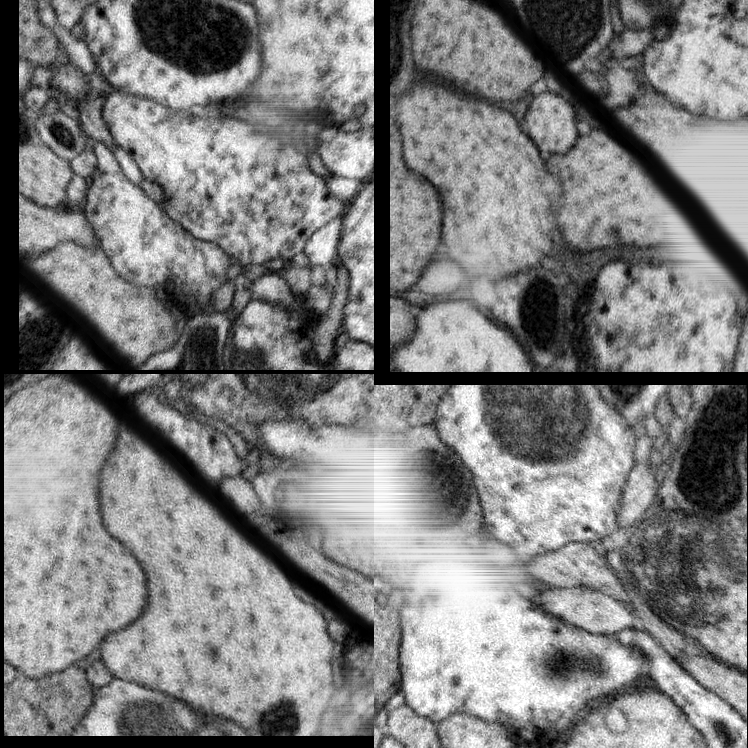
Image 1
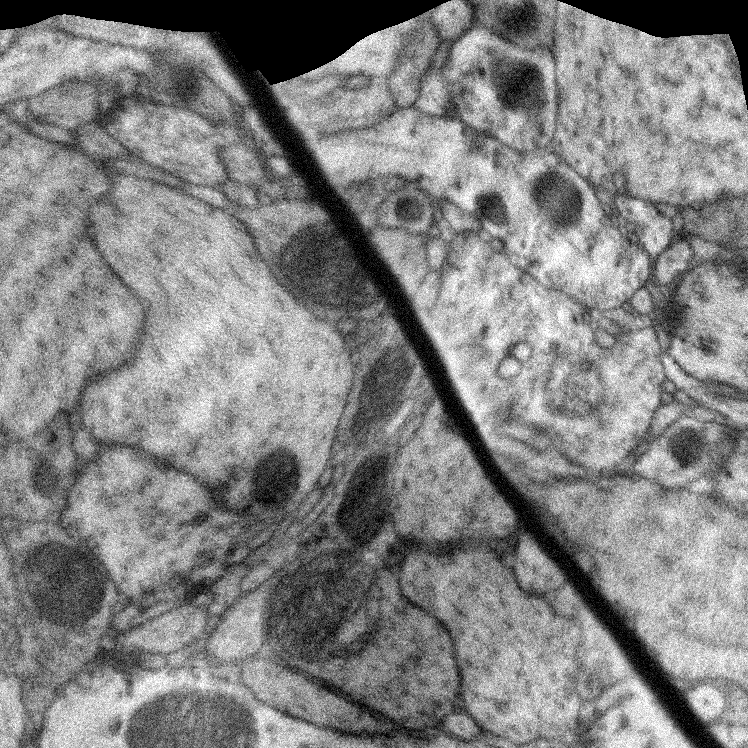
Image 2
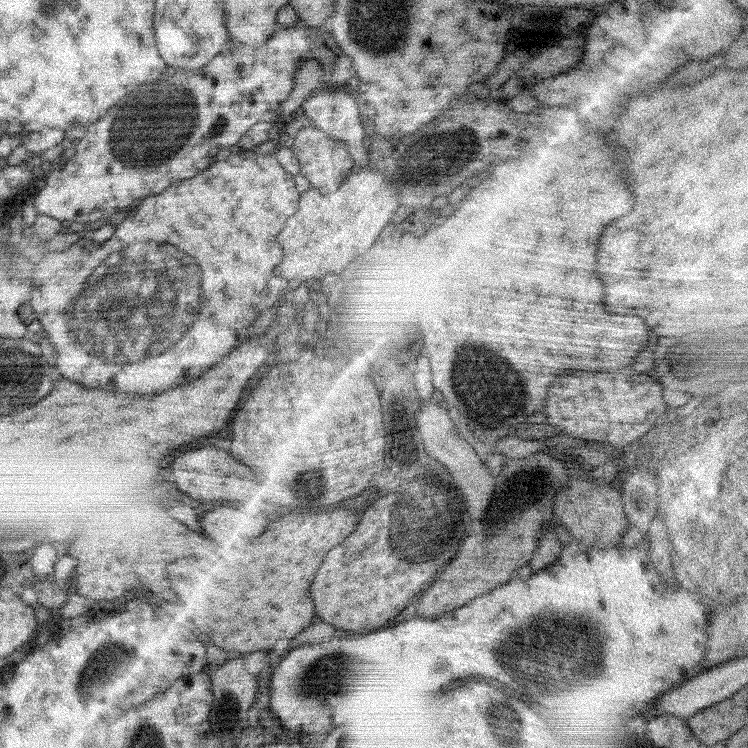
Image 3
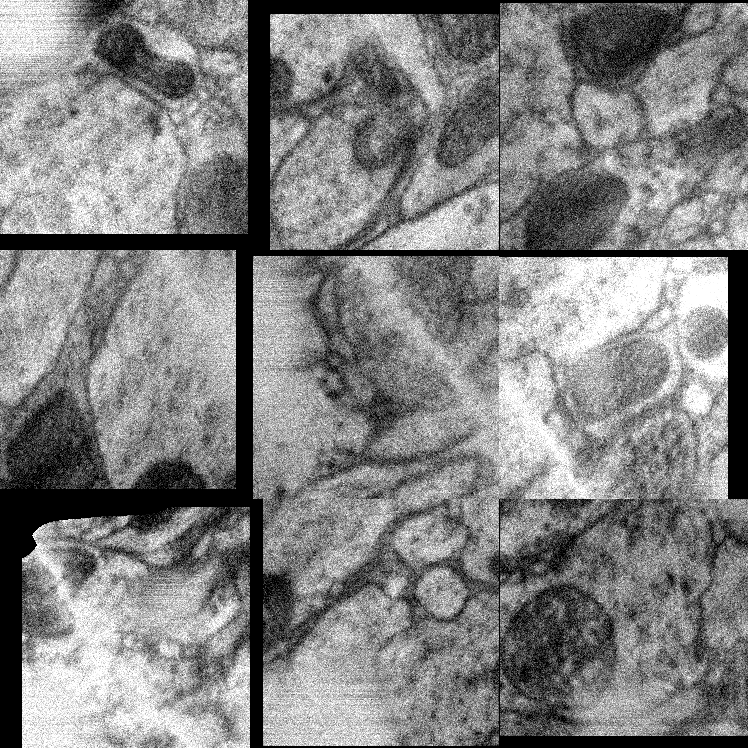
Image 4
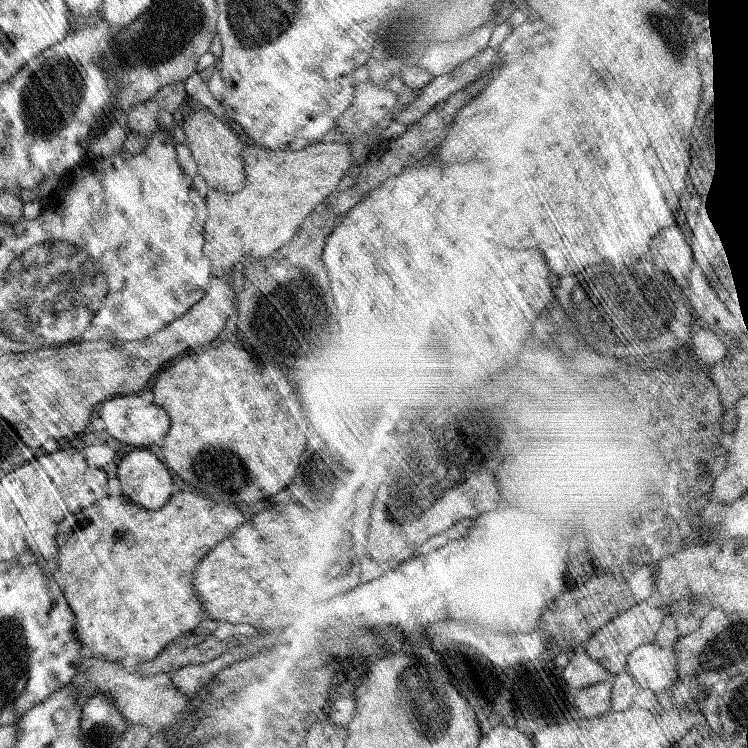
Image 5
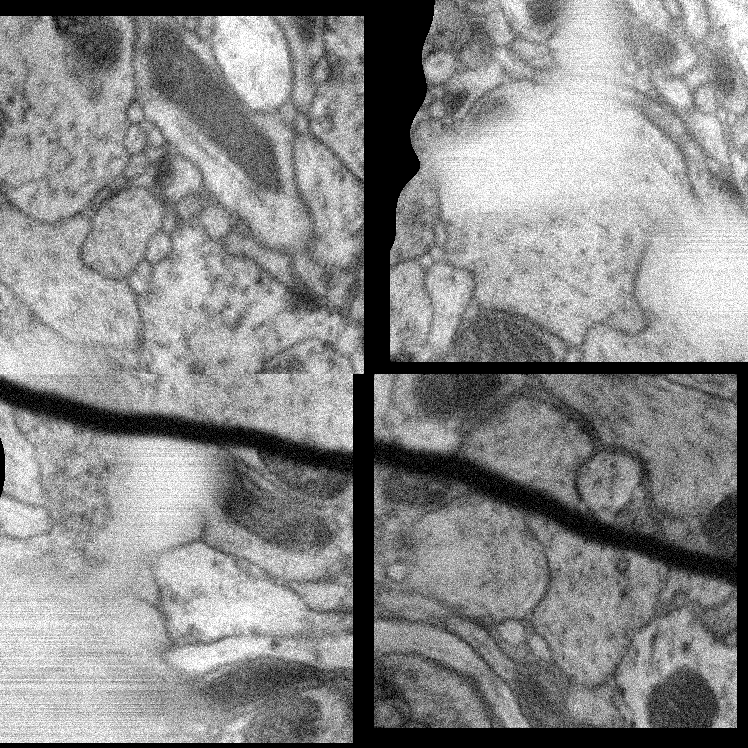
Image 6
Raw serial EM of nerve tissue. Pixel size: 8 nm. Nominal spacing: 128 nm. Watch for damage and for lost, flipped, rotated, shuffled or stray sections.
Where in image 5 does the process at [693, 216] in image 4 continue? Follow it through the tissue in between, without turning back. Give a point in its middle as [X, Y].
[144, 120]

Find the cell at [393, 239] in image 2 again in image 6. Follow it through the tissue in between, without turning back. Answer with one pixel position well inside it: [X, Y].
[121, 227]

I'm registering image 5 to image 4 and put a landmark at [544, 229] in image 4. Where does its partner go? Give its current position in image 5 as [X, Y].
[32, 101]

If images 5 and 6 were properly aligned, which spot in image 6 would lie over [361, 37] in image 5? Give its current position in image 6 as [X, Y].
[2, 88]

